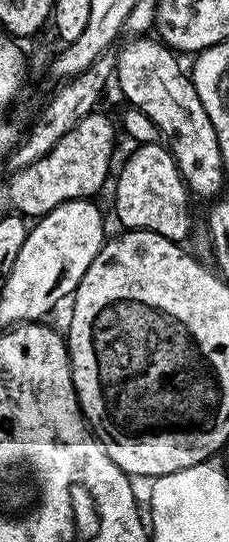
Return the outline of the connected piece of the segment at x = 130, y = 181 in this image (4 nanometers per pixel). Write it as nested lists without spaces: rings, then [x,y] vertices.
[[[164,143],[139,144],[132,149],[134,152],[125,160],[121,173],[117,176],[117,189],[113,192],[113,208],[117,211],[117,220],[125,230],[138,232],[154,232],[168,240],[185,242],[189,236],[189,227],[193,220],[189,217],[189,200],[191,193],[181,179],[181,171],[177,169],[177,163],[169,153]]]

